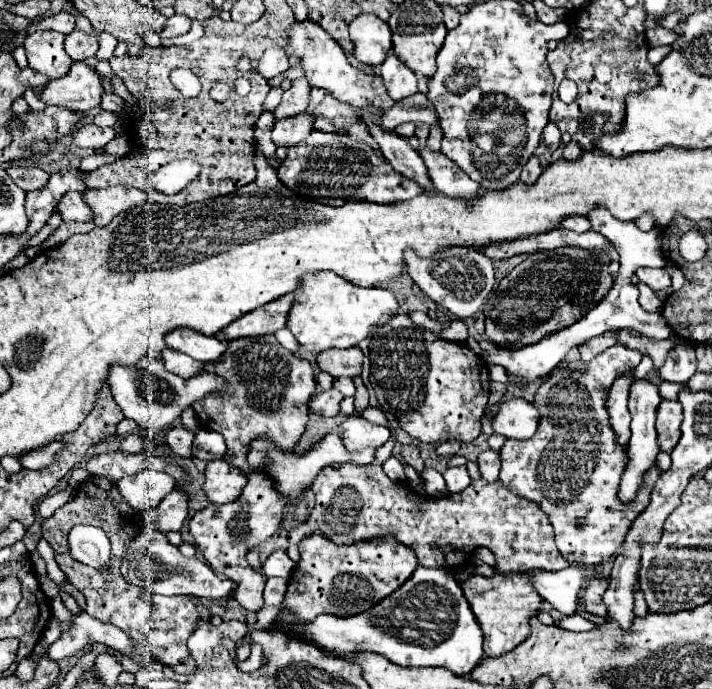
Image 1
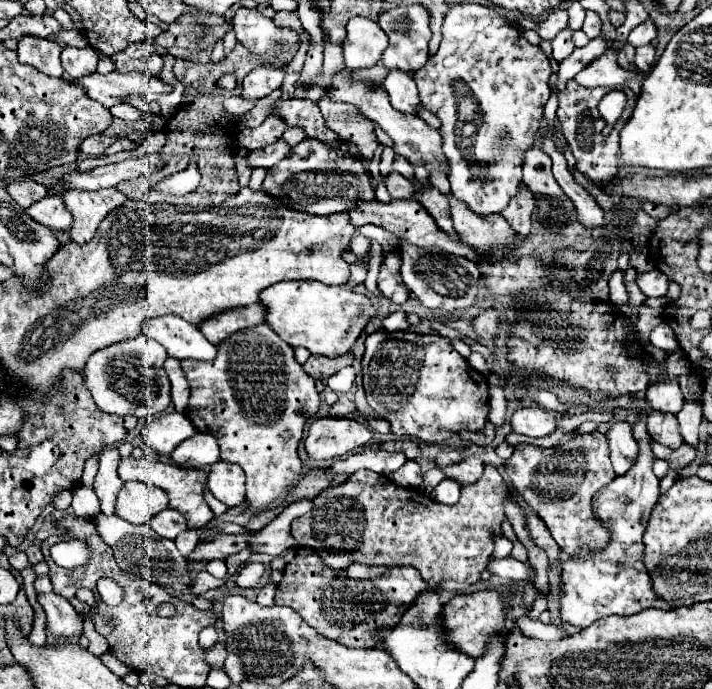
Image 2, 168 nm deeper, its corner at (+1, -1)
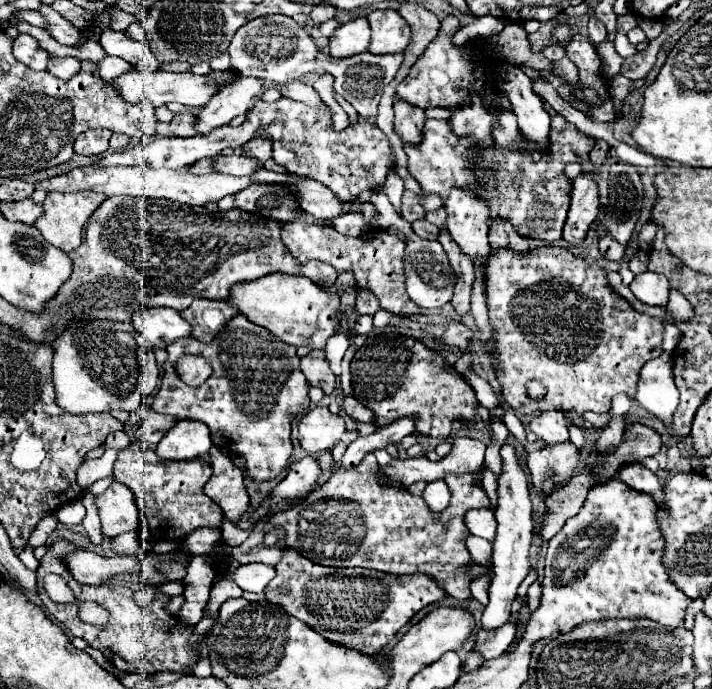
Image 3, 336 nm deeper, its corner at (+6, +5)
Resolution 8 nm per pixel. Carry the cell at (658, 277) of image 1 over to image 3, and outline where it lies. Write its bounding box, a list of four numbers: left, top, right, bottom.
[630,272,670,306]

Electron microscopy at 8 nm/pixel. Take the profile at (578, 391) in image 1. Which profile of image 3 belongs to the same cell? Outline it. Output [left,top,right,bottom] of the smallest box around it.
[526,442,580,496]

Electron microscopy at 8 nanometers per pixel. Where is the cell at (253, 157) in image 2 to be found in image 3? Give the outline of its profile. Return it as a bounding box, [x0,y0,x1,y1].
[214,152,260,176]

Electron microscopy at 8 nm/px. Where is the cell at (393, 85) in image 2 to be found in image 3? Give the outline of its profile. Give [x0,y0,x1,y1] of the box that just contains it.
[394,96,424,142]

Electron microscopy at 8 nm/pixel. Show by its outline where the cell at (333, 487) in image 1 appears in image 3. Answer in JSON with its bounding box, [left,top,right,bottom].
[264,454,490,598]

